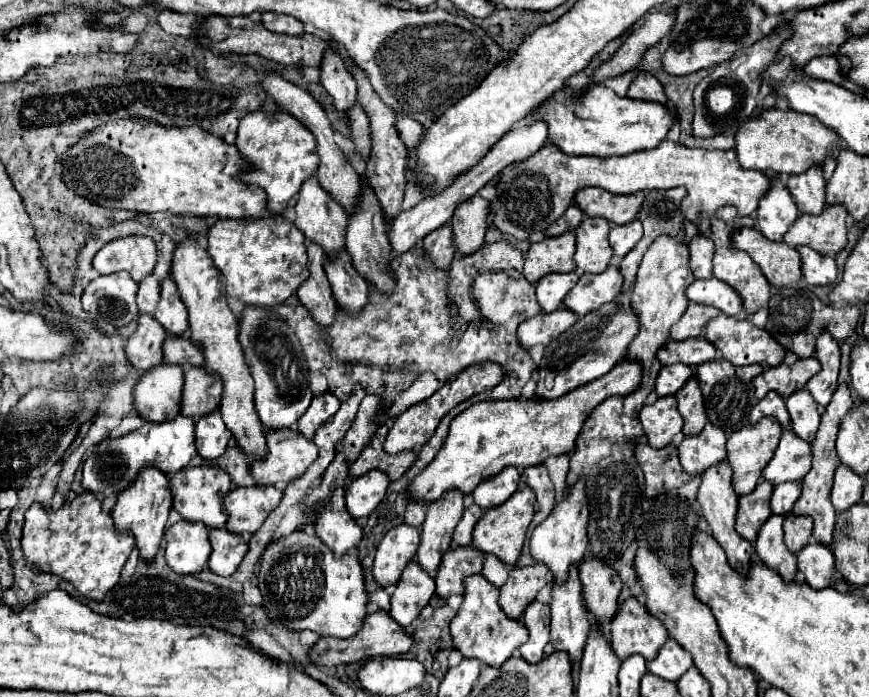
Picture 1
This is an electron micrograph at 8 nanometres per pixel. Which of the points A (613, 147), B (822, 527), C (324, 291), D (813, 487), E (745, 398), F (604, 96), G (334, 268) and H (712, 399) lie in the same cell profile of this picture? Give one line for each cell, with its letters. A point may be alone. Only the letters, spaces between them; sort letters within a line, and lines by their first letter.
A F
B D
C
E H
G

